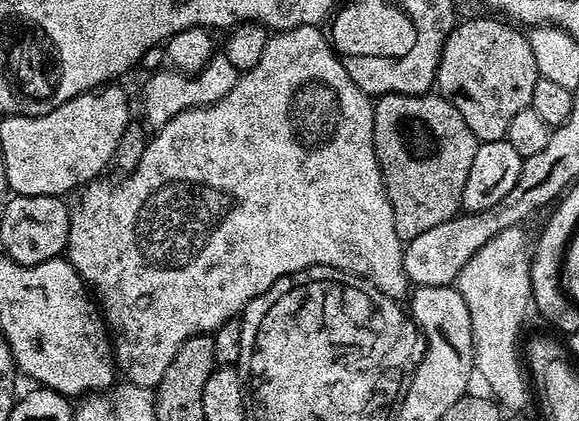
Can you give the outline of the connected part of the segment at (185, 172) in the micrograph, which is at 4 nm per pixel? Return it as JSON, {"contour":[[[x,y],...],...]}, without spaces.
{"contour":[[[319,25],[299,26],[293,30],[273,33],[267,39],[261,59],[253,67],[237,77],[234,88],[209,106],[195,106],[186,112],[178,112],[156,134],[147,139],[142,158],[121,182],[111,186],[105,180],[88,183],[75,195],[76,203],[70,206],[70,232],[66,257],[77,270],[98,299],[104,321],[112,339],[114,366],[122,373],[123,381],[139,386],[155,387],[166,376],[170,360],[196,334],[211,335],[219,326],[233,321],[244,313],[244,309],[262,292],[266,292],[279,278],[305,270],[311,266],[329,266],[345,270],[367,280],[387,298],[400,300],[409,293],[410,283],[404,271],[404,243],[398,232],[394,232],[394,212],[386,196],[378,156],[374,152],[374,105],[373,99],[350,80],[350,72],[342,68],[340,55],[332,49],[332,43],[320,31]]]}

